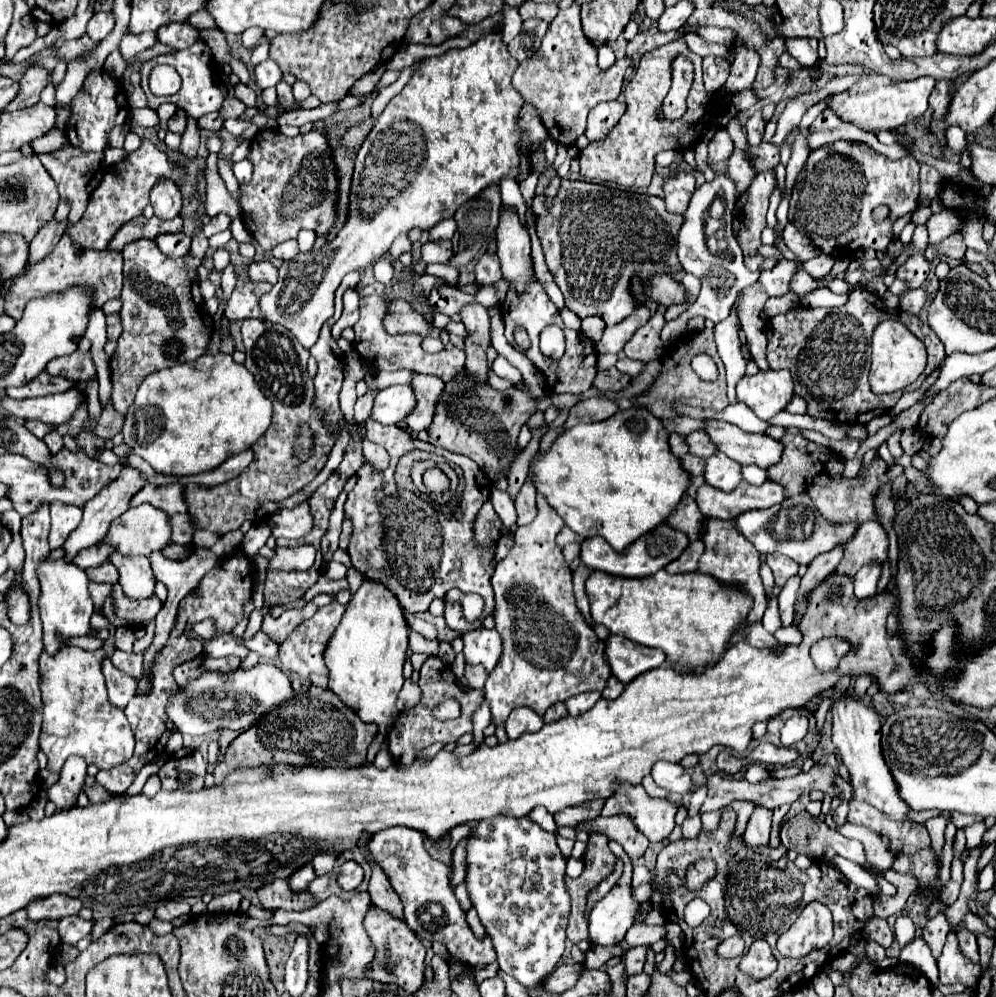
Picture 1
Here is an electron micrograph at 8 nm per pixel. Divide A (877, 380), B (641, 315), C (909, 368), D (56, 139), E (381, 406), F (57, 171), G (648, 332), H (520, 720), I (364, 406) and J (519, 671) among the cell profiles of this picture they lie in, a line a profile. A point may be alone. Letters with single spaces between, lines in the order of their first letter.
A C
B
D
E
F
G
H
I
J

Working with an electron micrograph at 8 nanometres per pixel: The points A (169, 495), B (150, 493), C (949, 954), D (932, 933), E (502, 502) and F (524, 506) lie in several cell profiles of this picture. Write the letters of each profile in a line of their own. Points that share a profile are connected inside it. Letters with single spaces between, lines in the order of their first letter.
A B
C
D
E
F

